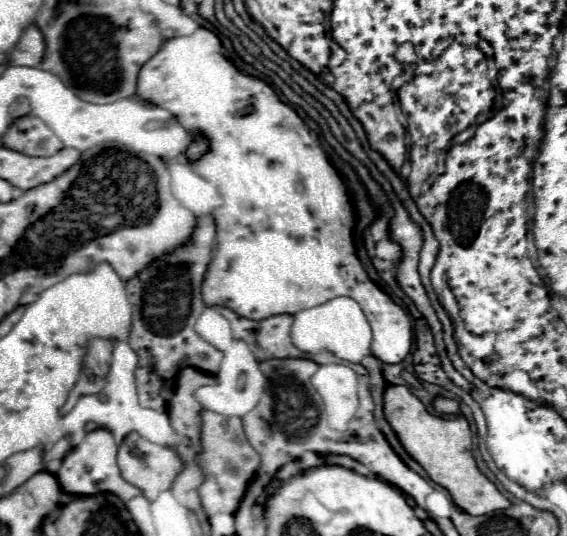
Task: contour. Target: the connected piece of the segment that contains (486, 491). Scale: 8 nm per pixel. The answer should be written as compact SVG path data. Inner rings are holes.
M388 385L384 393L384 415L390 427L396 431L404 449L424 467L430 479L448 489L454 503L470 515L484 515L510 505L510 501L498 491L498 487L476 467L472 457L472 431L468 421L460 415L456 419L444 419L426 411L422 401L410 393L406 385Z

